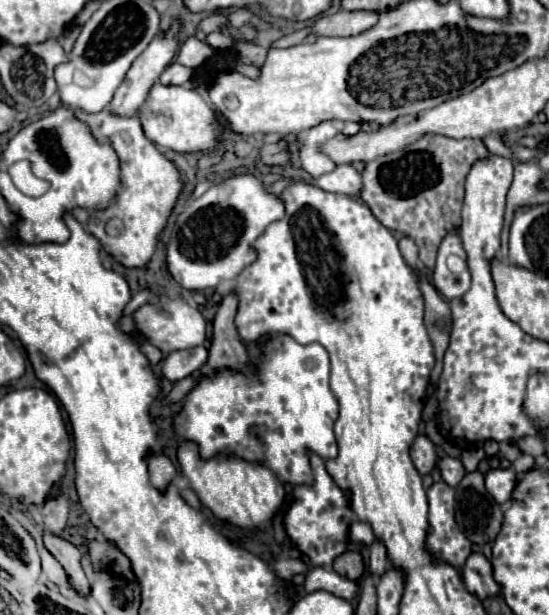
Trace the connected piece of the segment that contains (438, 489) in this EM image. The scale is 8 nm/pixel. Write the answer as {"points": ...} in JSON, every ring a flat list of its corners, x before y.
{"points":[[434,482,426,490,426,496,430,506,426,552,436,562,462,568,472,552,472,544,462,536,454,520,454,488,446,482]]}

